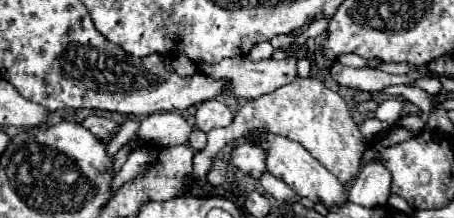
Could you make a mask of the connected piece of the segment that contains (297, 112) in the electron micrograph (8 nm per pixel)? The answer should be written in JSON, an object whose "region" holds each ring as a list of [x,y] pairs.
{"region":[[[295,77],[293,83],[279,87],[273,93],[261,95],[259,99],[253,99],[245,103],[233,123],[225,129],[215,129],[207,133],[207,147],[195,155],[195,181],[205,179],[205,171],[209,171],[211,157],[227,143],[239,137],[255,137],[253,133],[273,133],[287,137],[291,141],[297,141],[301,147],[305,147],[325,169],[329,169],[343,185],[357,177],[361,167],[361,155],[365,153],[369,141],[361,135],[351,107],[343,101],[343,97],[331,89],[327,89],[319,79],[311,77]]]}

